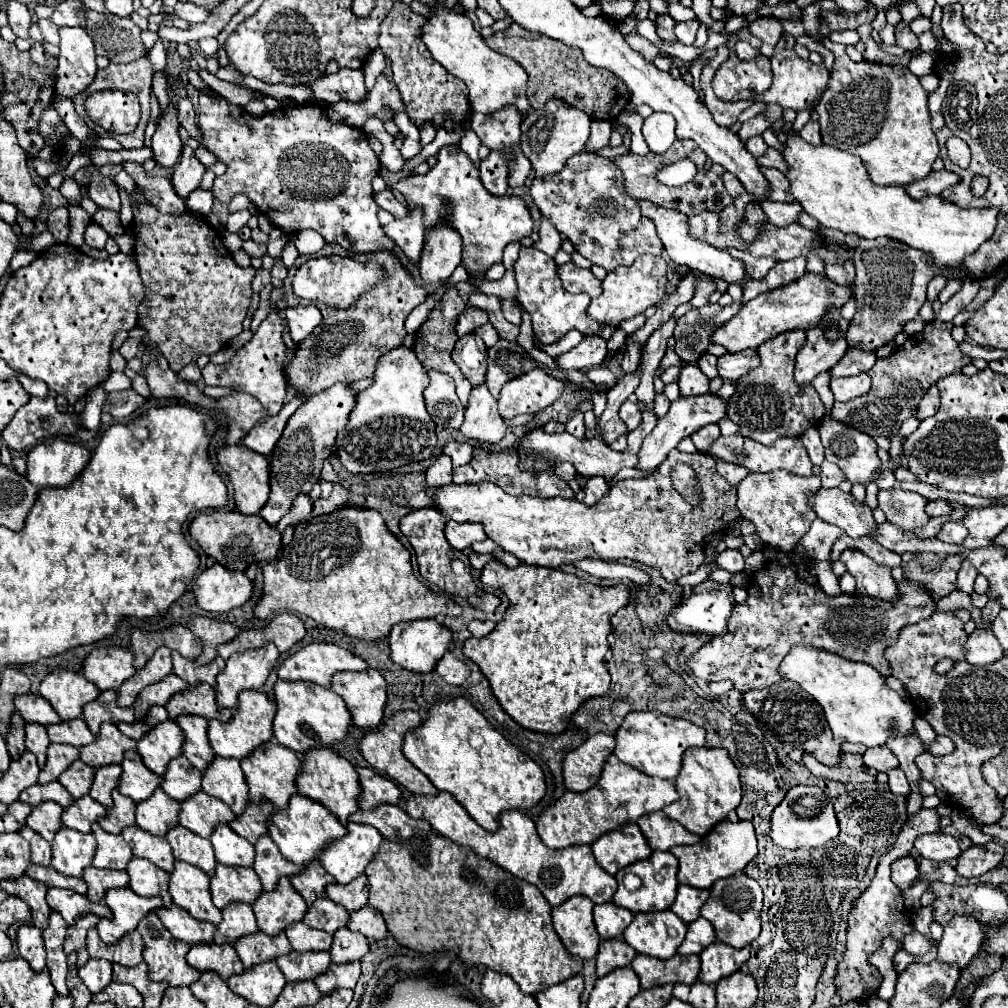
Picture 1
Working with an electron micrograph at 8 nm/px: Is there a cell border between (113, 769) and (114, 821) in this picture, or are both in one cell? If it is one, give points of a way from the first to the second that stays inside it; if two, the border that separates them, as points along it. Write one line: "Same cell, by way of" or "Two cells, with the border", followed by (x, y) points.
Two cells, with the border (107, 809), (112, 808), (112, 792), (115, 789), (117, 789)

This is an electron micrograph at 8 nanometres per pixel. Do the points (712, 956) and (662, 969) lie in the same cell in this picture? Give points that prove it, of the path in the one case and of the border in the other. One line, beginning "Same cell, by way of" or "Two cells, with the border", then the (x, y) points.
Two cells, with the border (698, 981), (698, 976), (701, 968), (701, 960), (699, 955)

